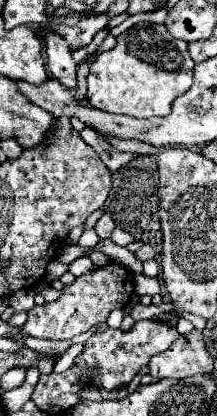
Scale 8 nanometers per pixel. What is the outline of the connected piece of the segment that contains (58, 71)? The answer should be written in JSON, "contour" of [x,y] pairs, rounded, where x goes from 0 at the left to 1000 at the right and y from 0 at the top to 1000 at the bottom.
{"contour":[[[226,79],[217,84],[217,171],[290,200],[309,214],[346,214],[346,161],[355,151],[309,118],[309,103],[281,84]]]}

